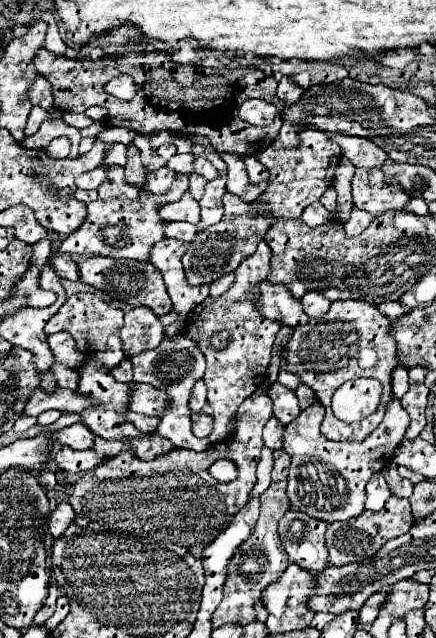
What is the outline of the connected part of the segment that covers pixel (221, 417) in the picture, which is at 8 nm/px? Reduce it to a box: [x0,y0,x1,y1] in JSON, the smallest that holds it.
[186,241,282,443]

